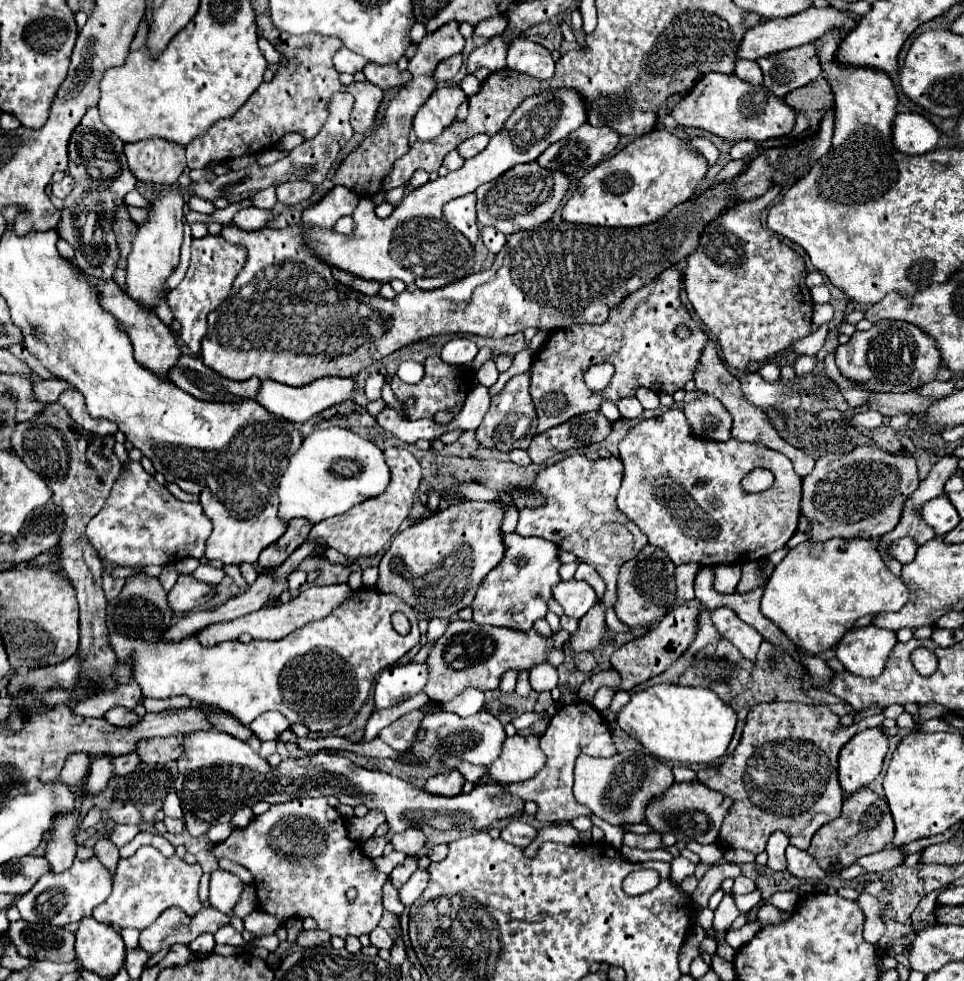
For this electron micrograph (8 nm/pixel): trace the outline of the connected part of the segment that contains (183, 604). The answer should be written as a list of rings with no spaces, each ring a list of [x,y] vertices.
[[[179,575],[175,587],[167,593],[169,605],[175,613],[189,613],[207,603],[217,593],[217,587],[197,581],[191,575]]]

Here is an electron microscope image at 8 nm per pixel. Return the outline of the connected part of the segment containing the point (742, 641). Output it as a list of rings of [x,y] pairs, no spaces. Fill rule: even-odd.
[[[715,607],[711,611],[711,619],[713,625],[717,627],[717,631],[721,633],[721,637],[729,639],[745,659],[755,661],[757,649],[764,640],[762,635],[747,623],[743,623],[737,613],[733,613],[733,609],[729,607]]]

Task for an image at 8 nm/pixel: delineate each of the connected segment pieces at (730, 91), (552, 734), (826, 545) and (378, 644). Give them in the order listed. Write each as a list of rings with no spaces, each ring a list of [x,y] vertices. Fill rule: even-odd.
[[[707,73],[701,81],[695,83],[693,91],[687,93],[679,103],[675,103],[669,115],[687,127],[699,127],[711,131],[727,141],[767,141],[773,137],[789,135],[795,125],[795,111],[785,105],[783,99],[773,97],[763,85],[749,85],[737,75],[729,73]]]
[[[577,701],[573,705],[561,707],[553,719],[549,721],[549,729],[539,739],[541,751],[547,757],[545,767],[533,775],[529,781],[521,781],[517,785],[507,785],[505,789],[523,801],[535,801],[539,811],[535,813],[537,821],[541,823],[557,823],[557,821],[571,821],[579,815],[589,815],[585,805],[577,803],[573,797],[573,765],[575,759],[585,753],[591,757],[611,757],[615,755],[615,745],[611,739],[611,731],[603,715],[589,703]]]
[[[829,539],[823,543],[805,541],[793,549],[789,549],[787,557],[775,567],[771,579],[767,581],[765,595],[761,599],[761,611],[767,619],[771,619],[783,633],[805,653],[817,655],[835,647],[841,637],[855,625],[855,621],[863,615],[877,615],[883,611],[899,611],[909,601],[909,589],[893,573],[887,569],[883,557],[877,547],[867,539]]]
[[[353,591],[349,601],[339,605],[329,617],[309,623],[295,633],[279,641],[225,641],[213,647],[203,647],[195,637],[179,641],[179,645],[165,645],[163,641],[137,641],[125,639],[117,633],[109,633],[111,647],[117,659],[133,657],[133,679],[139,683],[145,697],[167,699],[175,695],[185,695],[201,705],[219,707],[235,715],[243,725],[249,725],[265,711],[281,711],[291,723],[301,721],[309,731],[331,731],[339,725],[349,725],[361,703],[365,703],[375,675],[387,667],[393,667],[413,645],[419,643],[417,615],[399,597],[385,593]],[[401,611],[411,623],[409,635],[399,635],[391,625],[391,615]]]

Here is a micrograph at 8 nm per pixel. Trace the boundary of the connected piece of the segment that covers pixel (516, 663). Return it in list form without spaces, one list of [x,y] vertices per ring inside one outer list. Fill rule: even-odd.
[[[455,619],[449,623],[445,635],[439,637],[429,651],[429,657],[427,657],[429,681],[423,691],[431,701],[437,701],[437,703],[445,703],[469,687],[475,687],[483,693],[493,691],[499,687],[499,679],[505,671],[531,669],[543,663],[545,651],[551,645],[563,649],[567,639],[569,639],[567,631],[553,635],[551,641],[547,643],[537,635],[535,629],[533,633],[529,633],[529,637],[525,637],[525,633],[513,633],[513,629],[497,629],[489,625],[477,625],[473,621]]]

